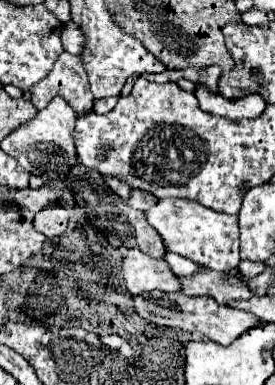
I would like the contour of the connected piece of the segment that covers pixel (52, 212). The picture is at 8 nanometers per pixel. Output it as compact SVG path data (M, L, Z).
M47 206L45 210L39 210L33 218L33 226L45 234L47 238L55 238L55 236L61 236L65 230L67 230L67 210L63 206Z

